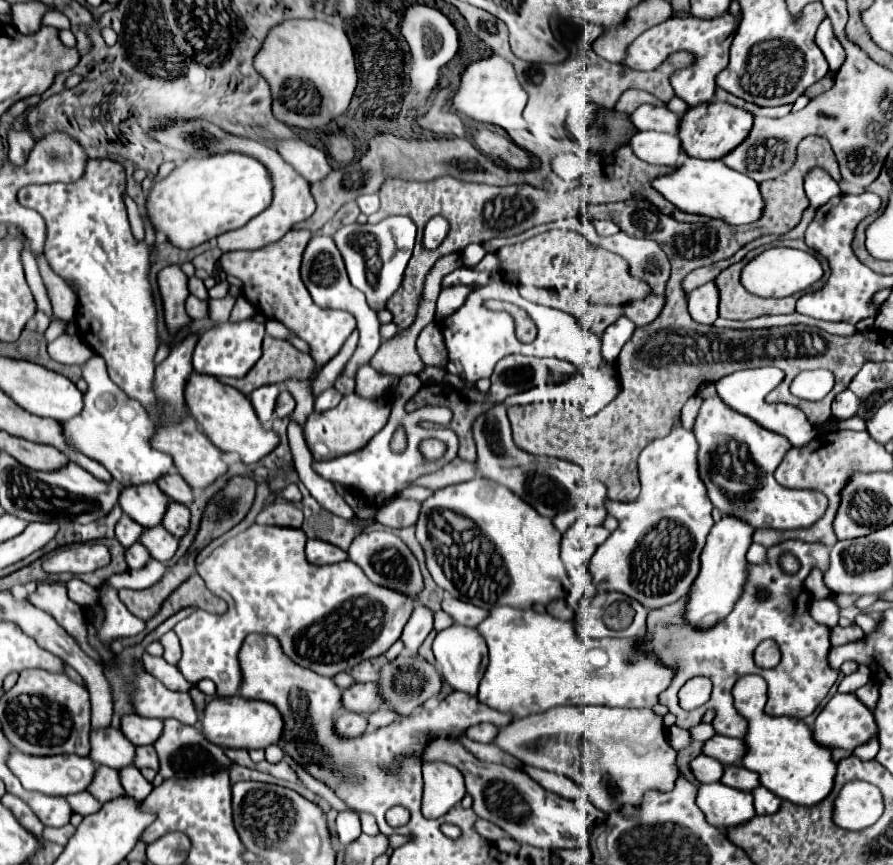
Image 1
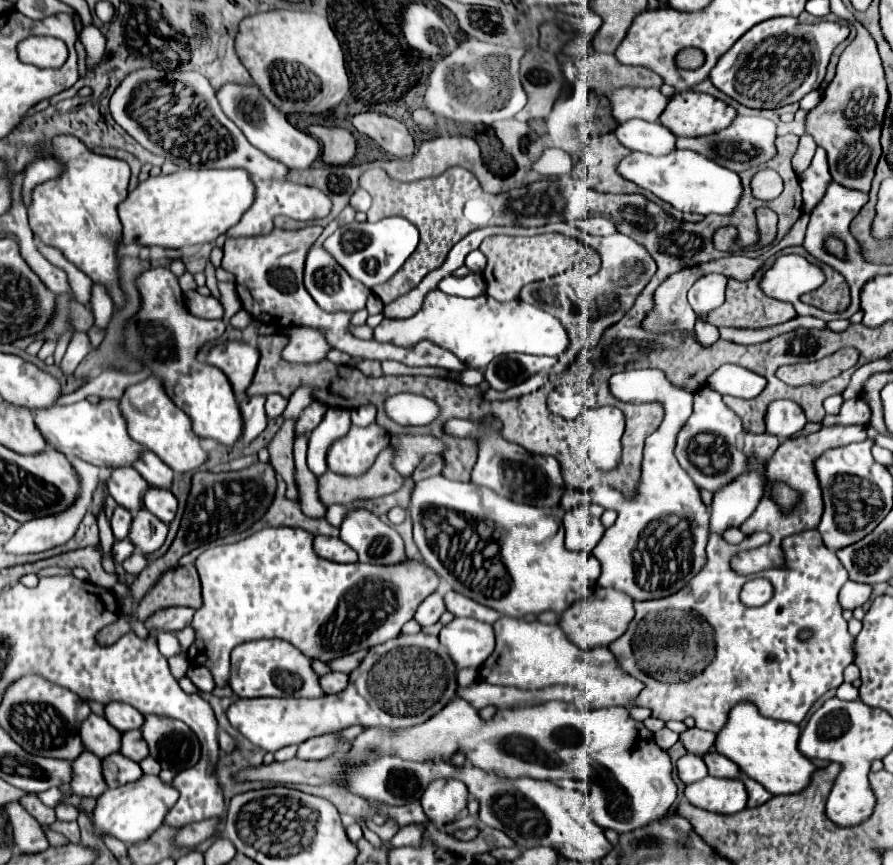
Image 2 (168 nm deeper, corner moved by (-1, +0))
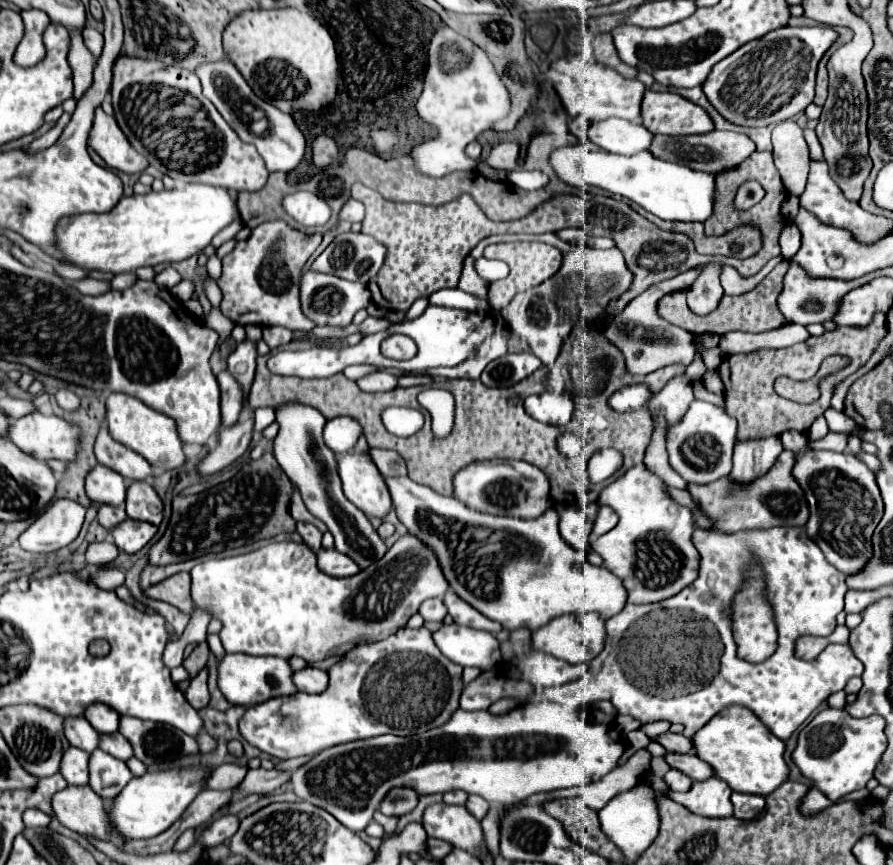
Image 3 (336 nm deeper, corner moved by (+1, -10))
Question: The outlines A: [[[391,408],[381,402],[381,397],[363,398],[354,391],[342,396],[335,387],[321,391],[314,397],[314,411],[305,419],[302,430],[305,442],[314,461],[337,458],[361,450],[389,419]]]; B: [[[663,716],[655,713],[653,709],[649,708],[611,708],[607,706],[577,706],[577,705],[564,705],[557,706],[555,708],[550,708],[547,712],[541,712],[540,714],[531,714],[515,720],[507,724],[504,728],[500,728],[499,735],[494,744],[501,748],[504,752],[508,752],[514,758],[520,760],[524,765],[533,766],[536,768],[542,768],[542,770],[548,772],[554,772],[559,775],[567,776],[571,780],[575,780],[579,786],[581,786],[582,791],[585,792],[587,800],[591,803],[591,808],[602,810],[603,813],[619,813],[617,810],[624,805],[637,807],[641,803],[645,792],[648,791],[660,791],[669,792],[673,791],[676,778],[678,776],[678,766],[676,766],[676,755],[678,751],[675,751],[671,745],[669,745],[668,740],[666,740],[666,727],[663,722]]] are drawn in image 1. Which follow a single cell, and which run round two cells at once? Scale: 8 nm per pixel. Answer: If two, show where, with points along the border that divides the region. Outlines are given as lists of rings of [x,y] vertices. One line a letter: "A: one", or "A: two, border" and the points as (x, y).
A: two, border (343, 396), (333, 407), (314, 411)
B: one

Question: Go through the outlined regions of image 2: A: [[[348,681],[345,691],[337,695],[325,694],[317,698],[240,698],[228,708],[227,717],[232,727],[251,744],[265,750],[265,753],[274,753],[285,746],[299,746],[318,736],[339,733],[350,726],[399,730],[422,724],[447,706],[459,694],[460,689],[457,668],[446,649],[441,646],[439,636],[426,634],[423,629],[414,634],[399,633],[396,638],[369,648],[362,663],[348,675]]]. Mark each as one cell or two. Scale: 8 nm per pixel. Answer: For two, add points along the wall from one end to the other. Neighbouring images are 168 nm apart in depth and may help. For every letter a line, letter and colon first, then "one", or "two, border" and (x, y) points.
A: one

